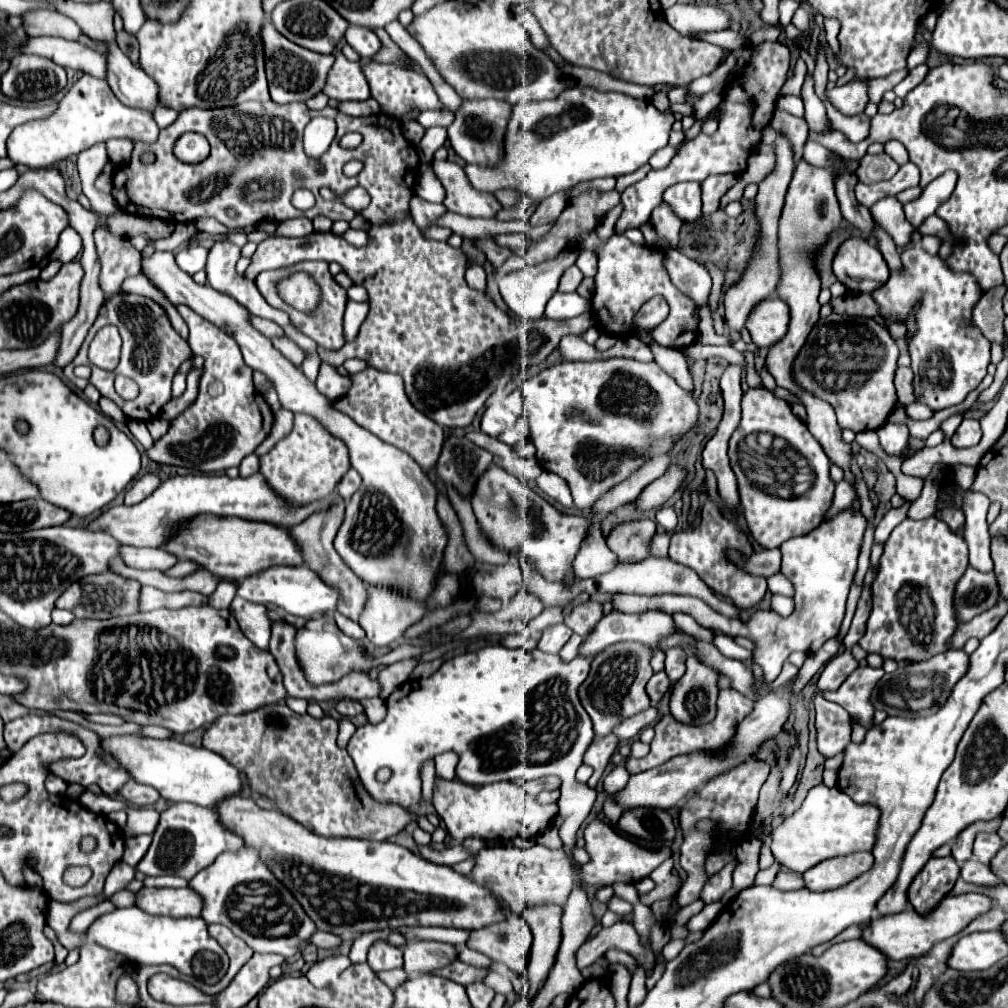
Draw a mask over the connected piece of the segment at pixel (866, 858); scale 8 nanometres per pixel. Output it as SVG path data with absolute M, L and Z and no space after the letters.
M870 852L836 856L834 860L824 860L824 862L816 864L802 876L806 880L806 888L812 888L814 892L824 892L824 890L840 888L840 886L856 880L856 876L860 876L860 874L868 872L868 868L872 868L872 860L874 860L874 856Z

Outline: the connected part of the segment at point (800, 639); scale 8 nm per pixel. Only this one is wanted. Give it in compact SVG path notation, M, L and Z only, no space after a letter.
M852 506L844 512L838 512L820 528L812 530L810 534L786 540L780 546L782 552L782 574L794 584L794 612L788 618L778 616L770 610L756 612L748 622L742 624L742 620L726 618L712 610L704 600L684 594L656 594L656 596L644 596L644 594L612 594L610 602L616 612L644 612L644 610L662 610L666 614L684 612L690 614L700 626L720 630L730 636L746 636L756 642L754 660L764 668L764 678L768 684L772 684L778 674L782 672L784 660L790 656L790 652L800 650L814 654L822 648L822 644L836 636L844 610L846 610L846 598L854 580L854 574L858 570L858 554L862 546L862 536L866 530L866 518Z

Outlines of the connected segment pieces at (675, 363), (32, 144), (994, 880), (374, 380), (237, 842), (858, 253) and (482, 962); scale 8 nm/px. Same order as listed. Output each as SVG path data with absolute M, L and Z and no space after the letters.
M652 340L648 346L650 346L652 354L654 354L654 360L656 360L668 374L672 374L682 388L688 388L688 390L694 388L694 386L692 386L692 376L690 376L690 372L688 372L688 362L686 362L686 358L682 356L680 350L672 350L672 348L660 346L660 344L656 344L654 340Z
M84 74L62 98L58 110L48 120L34 120L18 126L8 138L8 156L28 168L52 168L98 142L128 138L132 142L156 142L156 122L150 112L124 106L106 80Z
M970 858L962 864L960 868L960 876L966 880L966 882L972 882L972 884L978 884L978 886L994 886L998 884L998 876L984 864L980 864L976 858Z
M366 368L362 372L350 374L350 380L352 380L350 390L342 398L332 402L332 408L348 414L356 424L360 424L364 430L376 434L380 440L384 440L400 450L406 450L420 464L420 468L428 474L430 468L438 460L444 434L436 422L422 416L410 404L406 392L404 392L402 378L398 374L380 372L376 368Z
M172 804L168 810L160 814L160 824L154 832L154 840L146 852L146 856L134 868L136 872L144 872L146 876L162 876L174 874L186 880L194 878L200 870L214 864L218 854L226 850L242 848L244 840L236 832L224 828L220 824L220 816L212 808L200 808L198 804Z
M858 236L844 240L834 256L832 270L848 290L866 294L882 286L890 276L880 250L866 238Z
M466 946L458 948L458 958L460 958L462 962L472 964L472 966L486 966L486 968L488 968L488 966L492 964L492 960L490 960L488 956L484 956L484 954L476 952L476 950L470 950L470 948L466 948Z

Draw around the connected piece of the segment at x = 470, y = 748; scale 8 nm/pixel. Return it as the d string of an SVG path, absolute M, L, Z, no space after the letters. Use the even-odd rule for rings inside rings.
M486 646L478 652L454 656L452 660L446 660L432 676L398 686L386 700L386 718L376 726L366 724L356 728L356 734L348 742L346 750L352 756L360 780L372 798L384 804L400 804L404 810L410 810L422 800L420 770L424 762L434 760L438 754L448 750L456 752L460 758L456 766L458 780L472 786L484 786L500 780L534 780L548 774L558 776L562 780L562 796L558 806L560 814L566 818L564 826L560 828L560 838L564 842L564 850L570 852L576 832L588 818L596 800L596 790L576 782L574 778L578 766L582 764L584 752L594 738L592 720L584 712L578 696L580 684L588 678L590 664L590 656L576 656L574 660L564 662L558 654L544 654L538 648L526 652L506 646ZM382 766L392 770L392 778L386 784L374 780L374 774Z

